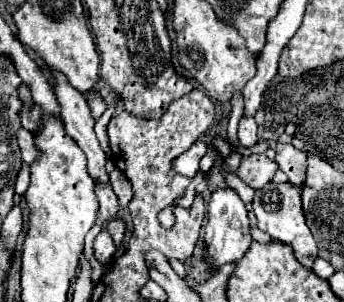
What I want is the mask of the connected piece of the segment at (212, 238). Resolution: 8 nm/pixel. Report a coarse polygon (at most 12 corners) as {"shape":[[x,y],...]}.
{"shape":[[217,189],[207,207],[205,265],[241,259],[253,237],[245,203]]}

